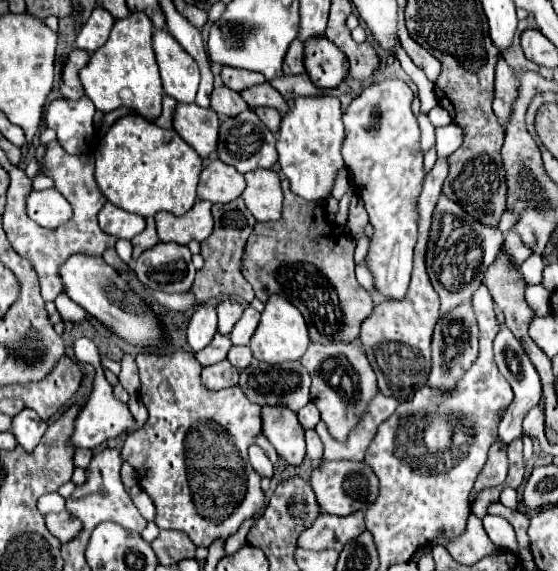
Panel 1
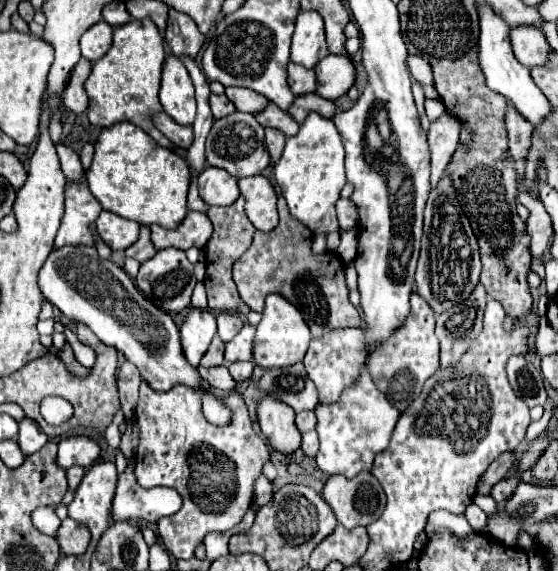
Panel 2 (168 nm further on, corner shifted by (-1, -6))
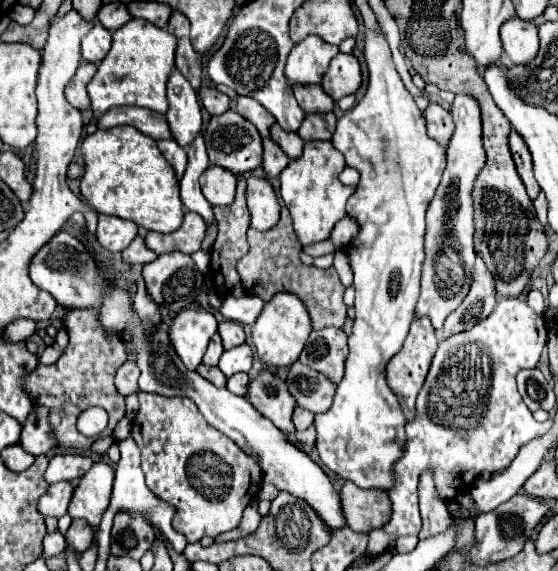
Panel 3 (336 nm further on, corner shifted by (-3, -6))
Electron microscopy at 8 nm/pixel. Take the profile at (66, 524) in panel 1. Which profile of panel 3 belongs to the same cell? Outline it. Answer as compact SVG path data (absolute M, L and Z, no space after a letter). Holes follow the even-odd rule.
M72 521L72 525L68 527L66 533L66 543L76 551L76 553L84 553L94 541L94 531L92 527L88 527L88 523L84 521Z

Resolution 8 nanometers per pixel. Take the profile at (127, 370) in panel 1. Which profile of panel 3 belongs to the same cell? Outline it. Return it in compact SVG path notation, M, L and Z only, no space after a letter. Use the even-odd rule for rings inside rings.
M128 359L118 371L116 371L116 389L120 391L122 397L128 397L138 391L138 367L132 359Z

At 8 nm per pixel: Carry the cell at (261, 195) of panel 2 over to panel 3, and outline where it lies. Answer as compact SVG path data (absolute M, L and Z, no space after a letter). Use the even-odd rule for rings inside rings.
M250 175L246 183L248 183L246 199L252 217L252 227L258 231L272 229L280 219L280 205L272 183L264 177L254 177L254 175Z

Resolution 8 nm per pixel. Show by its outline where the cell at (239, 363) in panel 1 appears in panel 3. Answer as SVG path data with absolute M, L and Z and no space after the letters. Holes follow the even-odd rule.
M234 373L228 379L228 389L236 395L246 395L248 393L248 373Z

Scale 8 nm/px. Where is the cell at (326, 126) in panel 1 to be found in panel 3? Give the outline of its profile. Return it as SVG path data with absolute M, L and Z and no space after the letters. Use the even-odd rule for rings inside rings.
M306 141L302 155L290 159L280 173L280 195L292 215L294 231L302 245L328 239L334 223L346 215L346 201L354 187L340 183L338 175L344 167L344 155L340 155L332 141Z

